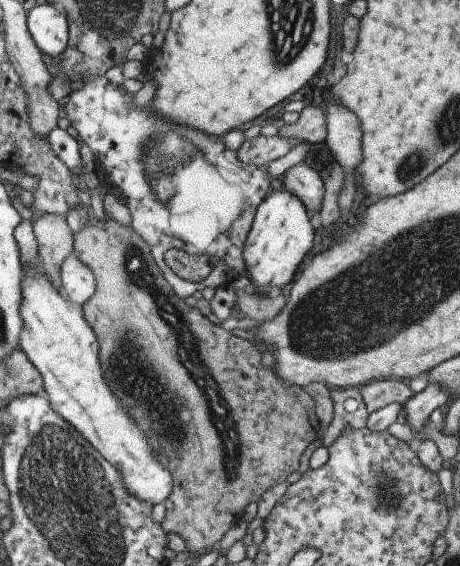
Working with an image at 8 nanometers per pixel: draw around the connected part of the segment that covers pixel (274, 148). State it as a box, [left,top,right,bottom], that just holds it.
[236,132,304,167]

